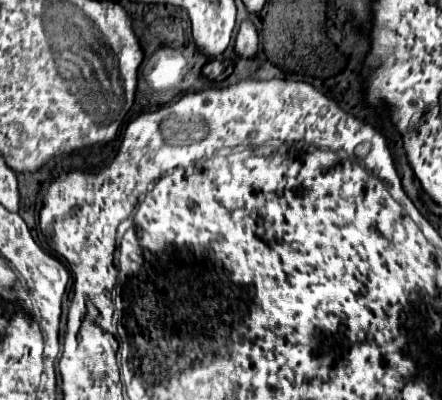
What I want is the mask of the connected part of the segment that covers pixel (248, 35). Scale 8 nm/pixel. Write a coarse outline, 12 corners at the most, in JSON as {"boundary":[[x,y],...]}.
{"boundary":[[250,18],[240,24],[234,48],[252,58],[258,48],[258,32]]}

